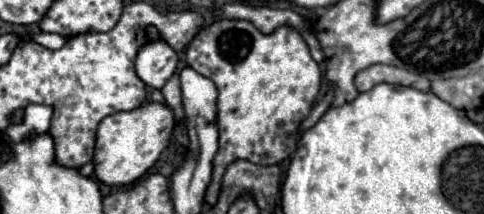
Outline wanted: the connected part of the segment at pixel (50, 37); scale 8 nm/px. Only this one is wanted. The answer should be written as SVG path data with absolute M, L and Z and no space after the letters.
M36 32L36 34L30 34L30 38L38 44L42 44L44 48L50 48L50 50L58 50L62 48L62 44L66 42L66 38L58 36L58 34L44 34L44 32Z

